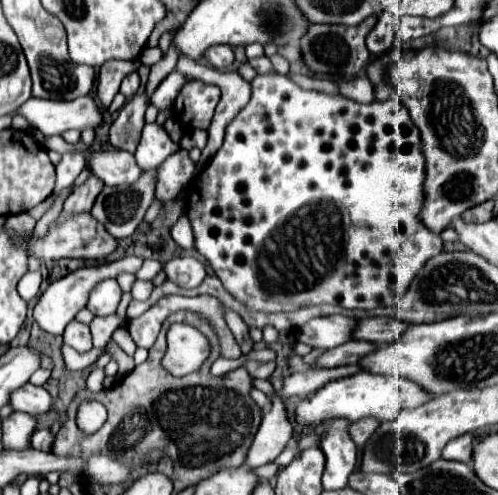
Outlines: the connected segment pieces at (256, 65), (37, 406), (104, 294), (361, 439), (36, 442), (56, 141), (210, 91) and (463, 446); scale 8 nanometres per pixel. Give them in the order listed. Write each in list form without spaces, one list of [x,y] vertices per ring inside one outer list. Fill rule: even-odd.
[[[265,55],[259,58],[249,59],[249,63],[254,69],[257,69],[257,74],[268,74],[270,72],[275,72],[269,58]]]
[[[24,384],[22,388],[12,392],[10,404],[18,412],[26,412],[30,416],[40,416],[40,414],[46,414],[52,408],[54,398],[40,386]]]
[[[112,278],[112,280],[102,280],[102,282],[92,290],[86,308],[88,308],[94,316],[114,314],[116,308],[118,308],[120,296],[122,296],[122,290],[120,290],[120,286],[118,286],[118,282],[116,282],[114,278]]]
[[[366,418],[366,420],[360,420],[360,422],[352,422],[348,426],[348,434],[356,442],[356,446],[364,446],[366,440],[374,434],[374,430],[378,426],[380,426],[380,422],[376,418]]]
[[[38,430],[32,435],[32,448],[40,451],[51,452],[55,437],[50,430]]]
[[[50,136],[48,138],[48,148],[56,150],[60,154],[64,154],[68,150],[82,152],[86,156],[86,160],[90,162],[92,172],[108,186],[122,186],[122,184],[132,186],[134,182],[138,182],[138,178],[142,174],[140,168],[136,166],[134,156],[130,152],[124,152],[124,150],[108,150],[108,152],[92,154],[88,150],[88,146],[84,146],[82,142],[68,144],[60,136]]]
[[[193,79],[176,96],[176,118],[190,130],[206,130],[220,100],[220,88]]]
[[[462,434],[462,438],[454,438],[446,450],[444,450],[444,458],[446,460],[458,460],[458,462],[466,462],[472,464],[472,448],[476,444],[474,434]]]

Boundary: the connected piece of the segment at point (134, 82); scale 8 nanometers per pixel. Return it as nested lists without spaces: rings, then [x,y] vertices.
[[[130,72],[124,80],[122,80],[122,86],[120,86],[120,92],[126,96],[126,100],[130,100],[140,88],[140,76],[138,72]]]

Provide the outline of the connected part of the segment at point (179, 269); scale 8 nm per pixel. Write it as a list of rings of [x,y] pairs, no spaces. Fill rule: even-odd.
[[[192,256],[172,258],[164,264],[164,272],[172,282],[176,282],[182,288],[196,288],[206,276],[204,264]]]

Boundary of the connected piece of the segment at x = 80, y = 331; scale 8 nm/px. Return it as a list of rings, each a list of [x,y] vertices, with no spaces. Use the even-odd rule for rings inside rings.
[[[72,320],[66,326],[64,332],[64,344],[74,348],[76,352],[88,352],[92,350],[92,336],[90,336],[90,328],[86,324],[80,324],[76,320]]]

